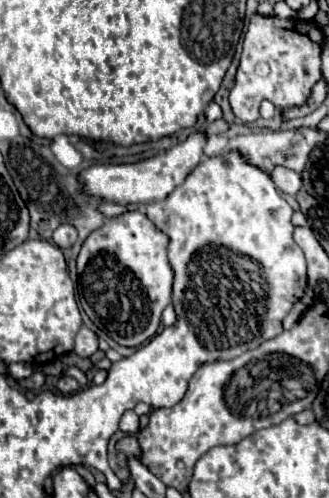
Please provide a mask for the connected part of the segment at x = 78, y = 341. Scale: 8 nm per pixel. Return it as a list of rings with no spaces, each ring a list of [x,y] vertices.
[[[83,325],[83,327],[79,329],[77,337],[75,337],[75,353],[77,353],[79,357],[91,357],[91,355],[97,351],[97,345],[99,345],[97,335],[95,335],[89,327]]]

